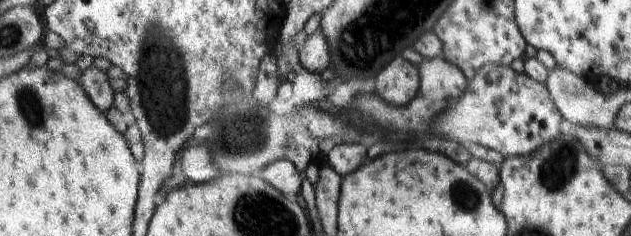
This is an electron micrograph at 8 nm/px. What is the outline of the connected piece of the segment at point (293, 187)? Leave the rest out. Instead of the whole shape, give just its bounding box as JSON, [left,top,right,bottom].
[261,157,302,198]

